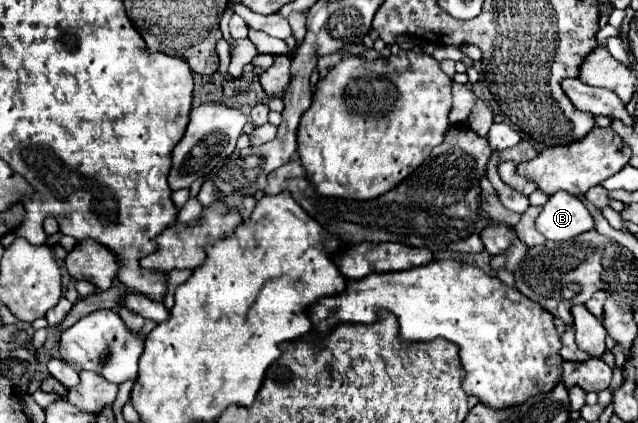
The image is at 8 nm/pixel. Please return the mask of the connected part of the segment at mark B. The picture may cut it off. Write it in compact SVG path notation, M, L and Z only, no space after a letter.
M558 191L542 207L542 213L536 219L536 227L550 241L566 241L590 231L594 221L578 197L566 191Z

